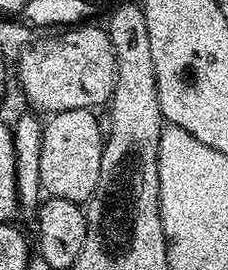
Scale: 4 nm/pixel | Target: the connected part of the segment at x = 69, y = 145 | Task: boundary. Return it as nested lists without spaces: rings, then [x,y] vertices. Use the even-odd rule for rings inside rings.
[[[90,108],[81,110],[65,110],[54,113],[44,123],[43,142],[41,144],[41,186],[47,196],[65,198],[74,204],[83,204],[90,200],[97,190],[97,182],[101,178],[101,154],[105,139],[104,129],[99,129],[99,120]]]

